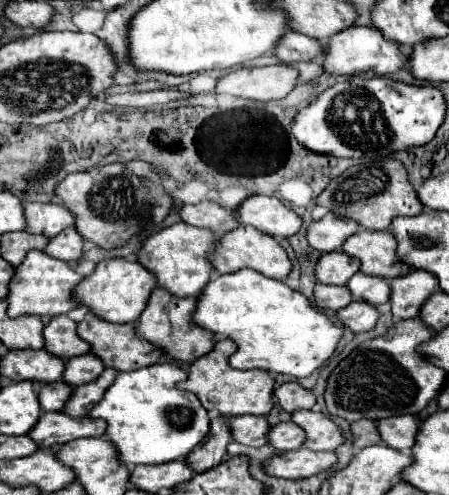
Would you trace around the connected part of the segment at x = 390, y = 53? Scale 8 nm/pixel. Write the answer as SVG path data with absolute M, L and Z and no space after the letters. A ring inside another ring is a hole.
M347 27L333 37L329 37L327 47L323 51L323 71L329 75L355 75L355 73L375 73L387 75L405 65L405 53L401 47L393 45L391 41L383 41L381 33L371 27Z

